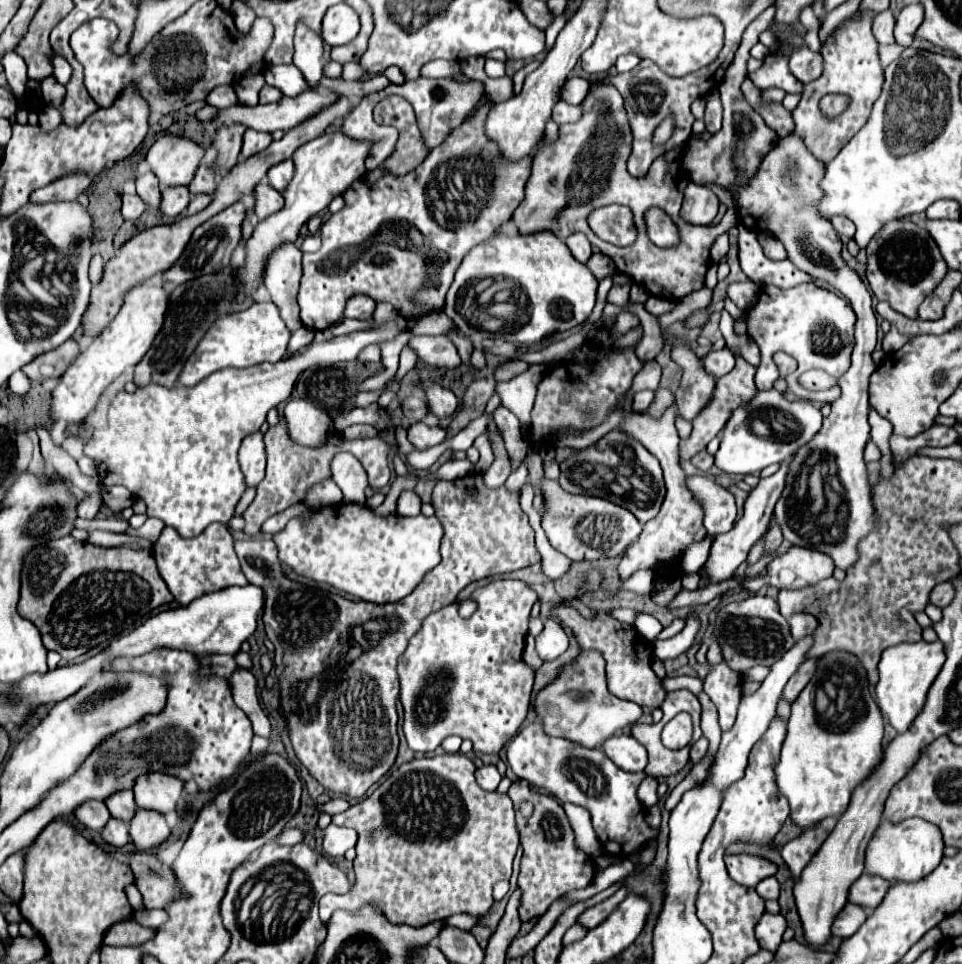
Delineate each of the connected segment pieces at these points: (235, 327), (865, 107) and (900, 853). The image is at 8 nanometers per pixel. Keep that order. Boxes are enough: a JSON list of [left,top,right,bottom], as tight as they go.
[[179,303,291,387],[793,11,883,163],[865,819,943,881]]

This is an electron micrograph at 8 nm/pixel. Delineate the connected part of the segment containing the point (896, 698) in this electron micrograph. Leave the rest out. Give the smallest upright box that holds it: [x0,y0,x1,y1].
[877,641,945,733]

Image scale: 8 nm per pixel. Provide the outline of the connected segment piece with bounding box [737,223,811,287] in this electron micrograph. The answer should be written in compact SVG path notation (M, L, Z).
M737 225L739 229L739 261L743 273L755 281L757 285L777 285L777 287L795 287L799 283L811 281L807 273L795 269L791 261L771 261L765 257L757 235L749 231L745 225Z

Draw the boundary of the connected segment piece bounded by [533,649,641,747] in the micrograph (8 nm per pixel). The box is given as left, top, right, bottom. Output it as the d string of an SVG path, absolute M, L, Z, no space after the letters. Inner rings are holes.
M595 649L583 651L573 663L563 665L557 679L537 693L533 705L547 735L563 737L583 747L601 747L605 739L617 735L623 727L637 723L641 717L639 705L609 693L605 681L605 659Z

